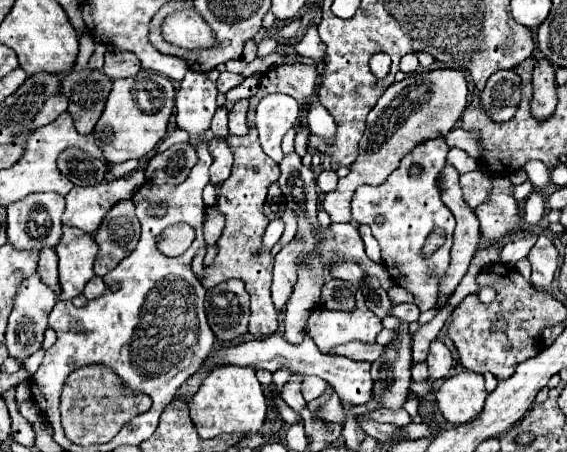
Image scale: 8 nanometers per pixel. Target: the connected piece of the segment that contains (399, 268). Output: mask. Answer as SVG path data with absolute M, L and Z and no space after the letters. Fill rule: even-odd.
M442 137L420 143L402 159L400 167L382 185L362 185L352 197L352 217L360 225L370 225L372 235L380 243L386 269L392 277L398 277L398 283L412 283L412 295L416 297L416 305L422 311L428 311L436 305L438 279L450 265L450 247L456 221L452 211L442 203L438 189L438 175L446 165L448 151L450 147ZM414 165L422 169L420 175L410 173L410 167ZM376 215L384 215L382 225L376 223ZM436 227L442 227L448 233L446 243L430 259L424 259L420 249L428 233Z

